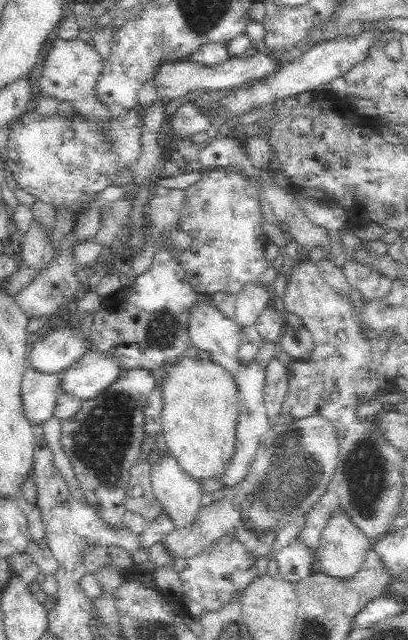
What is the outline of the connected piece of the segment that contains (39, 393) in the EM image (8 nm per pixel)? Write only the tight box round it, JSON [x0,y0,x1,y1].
[19,370,59,427]

